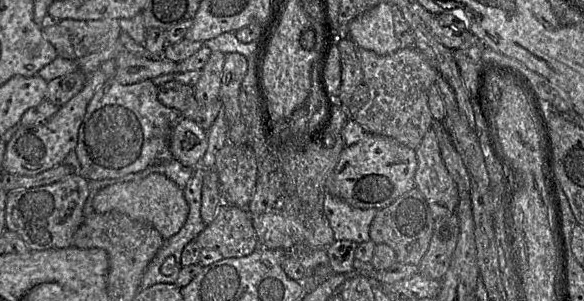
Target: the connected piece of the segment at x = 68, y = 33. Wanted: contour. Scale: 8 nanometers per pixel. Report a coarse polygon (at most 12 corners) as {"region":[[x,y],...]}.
{"region":[[64,19],[42,31],[70,60],[106,49],[118,19]]}

